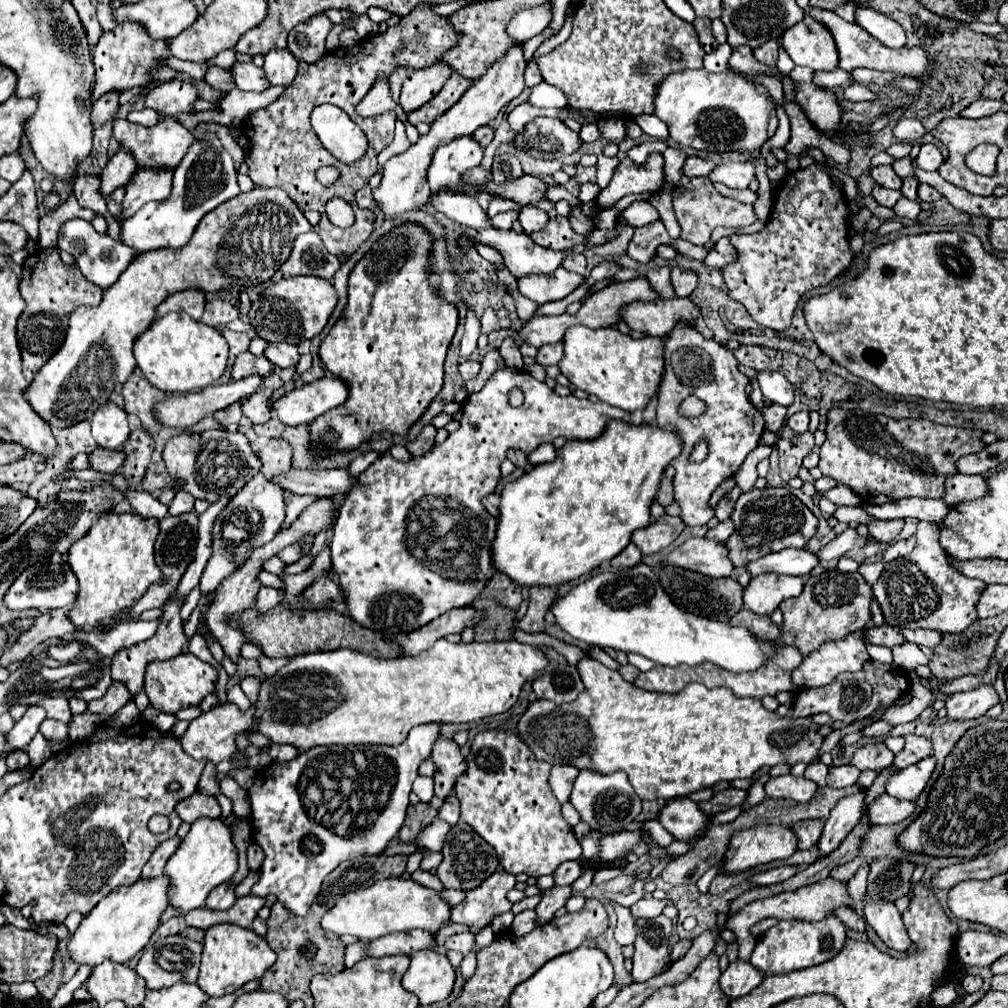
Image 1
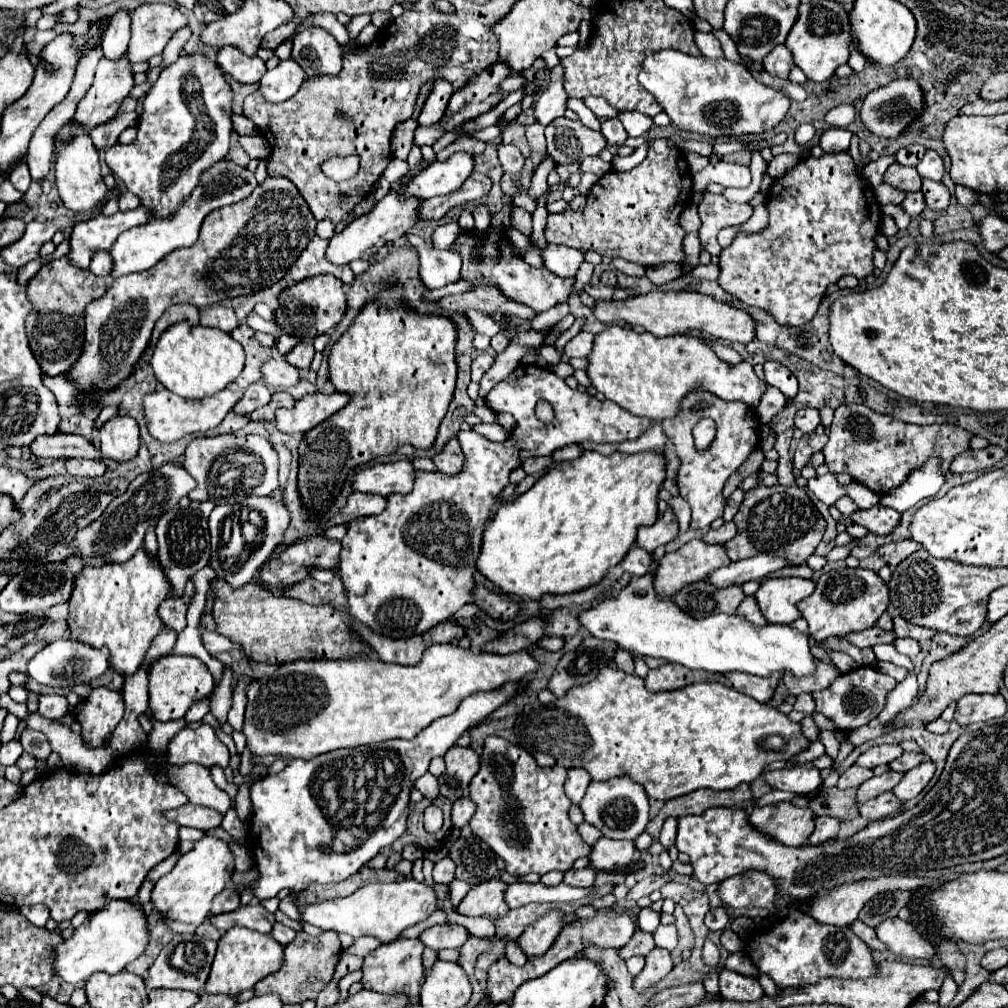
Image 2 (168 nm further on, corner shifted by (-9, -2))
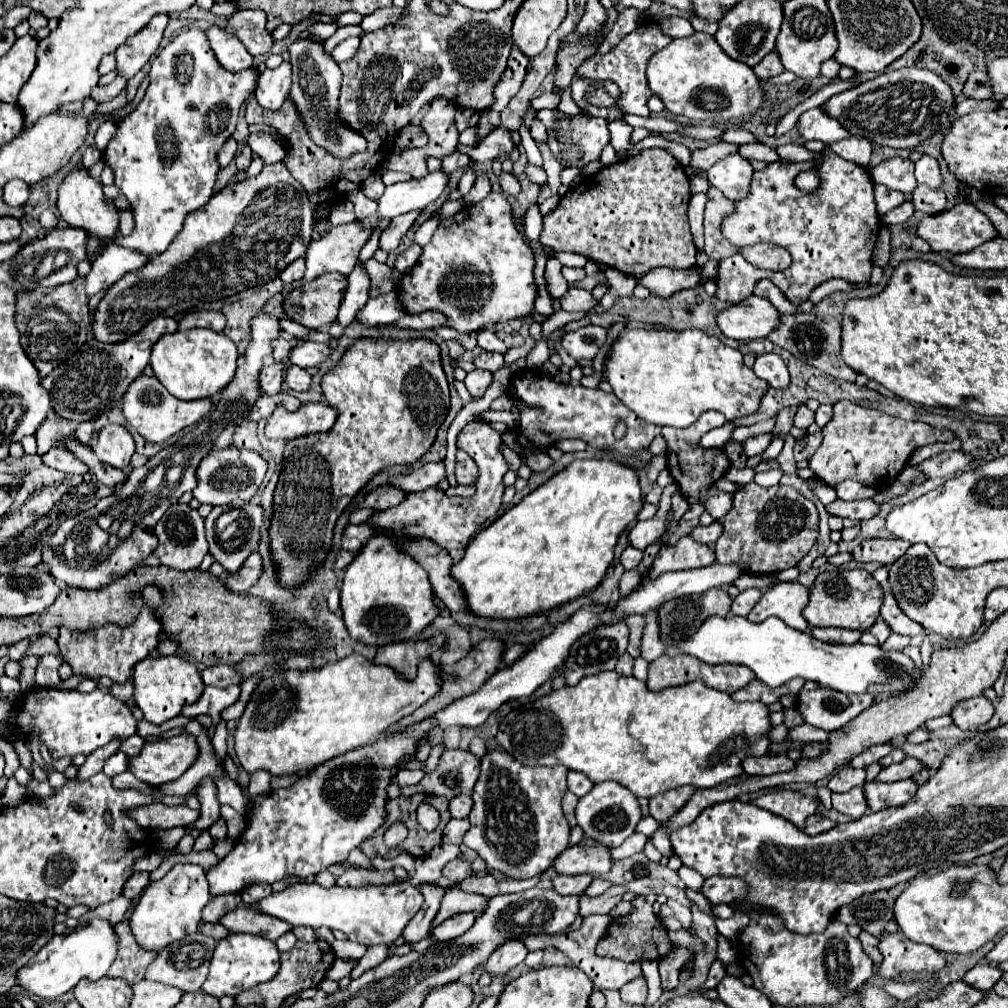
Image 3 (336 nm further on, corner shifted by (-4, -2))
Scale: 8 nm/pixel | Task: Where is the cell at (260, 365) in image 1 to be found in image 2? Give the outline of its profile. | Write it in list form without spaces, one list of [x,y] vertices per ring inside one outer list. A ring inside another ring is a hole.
[[[284,358],[266,362],[262,366],[262,372],[264,372],[264,380],[266,380],[268,388],[272,388],[272,390],[286,390],[290,386],[296,386],[302,380],[300,370],[290,366]]]

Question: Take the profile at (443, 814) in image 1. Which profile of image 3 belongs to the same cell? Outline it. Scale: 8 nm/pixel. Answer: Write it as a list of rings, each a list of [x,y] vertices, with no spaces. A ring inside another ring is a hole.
[[[459,794],[449,802],[449,812],[453,818],[467,818],[473,808],[473,800],[469,794]]]

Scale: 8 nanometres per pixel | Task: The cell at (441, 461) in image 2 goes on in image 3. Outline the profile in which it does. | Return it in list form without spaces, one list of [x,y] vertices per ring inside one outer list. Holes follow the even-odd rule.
[[[457,448],[457,462],[455,462],[455,476],[459,484],[473,484],[477,478],[477,466],[467,452]]]

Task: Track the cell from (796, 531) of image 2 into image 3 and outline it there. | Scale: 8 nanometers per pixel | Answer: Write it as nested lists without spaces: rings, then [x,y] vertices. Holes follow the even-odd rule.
[[[755,482],[745,484],[733,496],[733,508],[723,518],[723,534],[715,542],[719,564],[741,562],[751,574],[777,574],[791,566],[811,550],[819,534],[819,512],[811,500],[791,486],[761,488]]]

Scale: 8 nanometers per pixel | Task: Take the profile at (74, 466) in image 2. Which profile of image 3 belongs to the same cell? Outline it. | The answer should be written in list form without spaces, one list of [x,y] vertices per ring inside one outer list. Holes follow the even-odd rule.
[[[55,446],[47,454],[43,454],[43,464],[47,464],[49,468],[67,472],[67,474],[85,474],[85,472],[89,472],[89,468],[81,460],[73,458],[67,450],[61,450],[61,446]]]

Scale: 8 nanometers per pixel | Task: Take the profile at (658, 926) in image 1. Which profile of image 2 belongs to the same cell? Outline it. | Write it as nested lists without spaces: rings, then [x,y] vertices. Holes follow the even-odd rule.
[[[654,948],[648,956],[646,956],[646,966],[644,970],[634,978],[634,990],[638,994],[642,994],[644,990],[648,990],[650,986],[654,986],[656,982],[660,982],[670,970],[672,970],[672,958],[670,952],[664,948]]]

